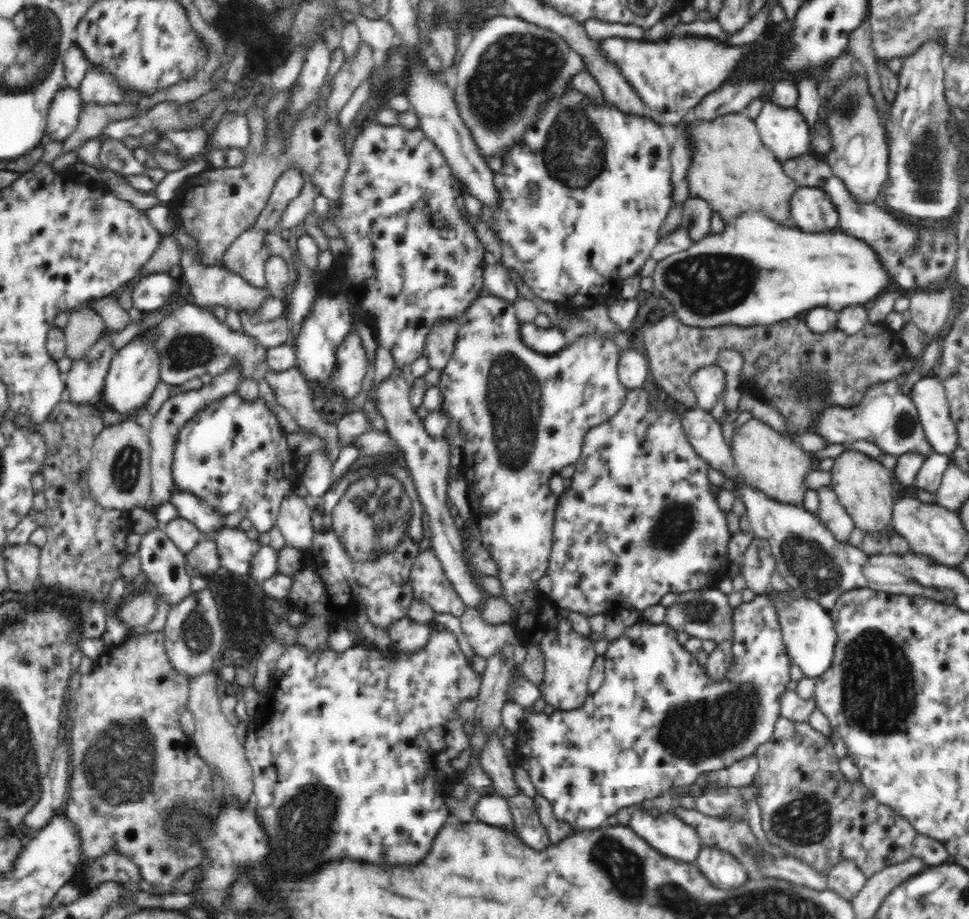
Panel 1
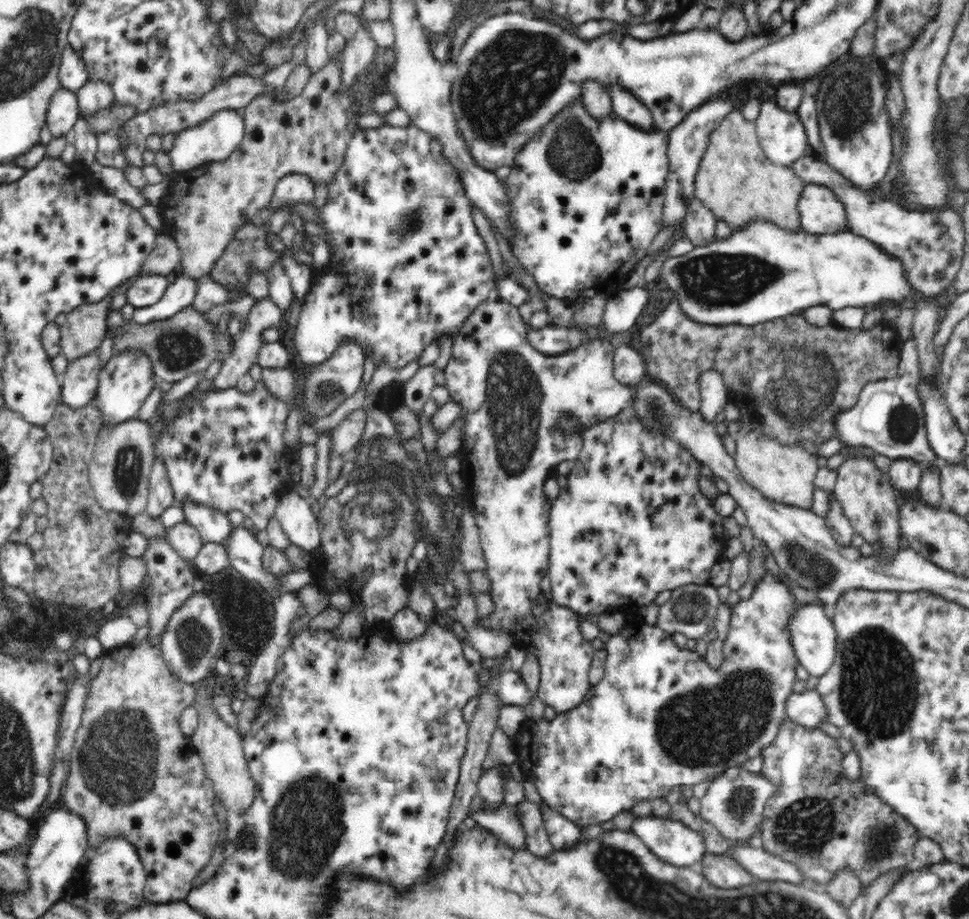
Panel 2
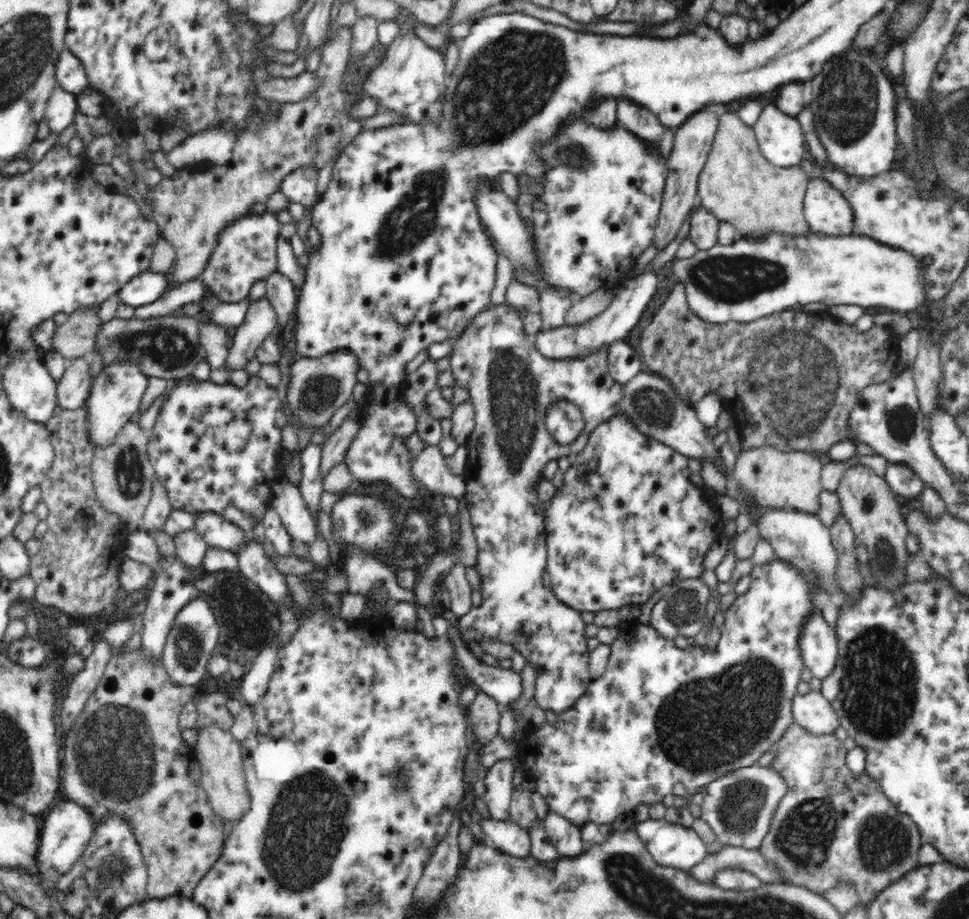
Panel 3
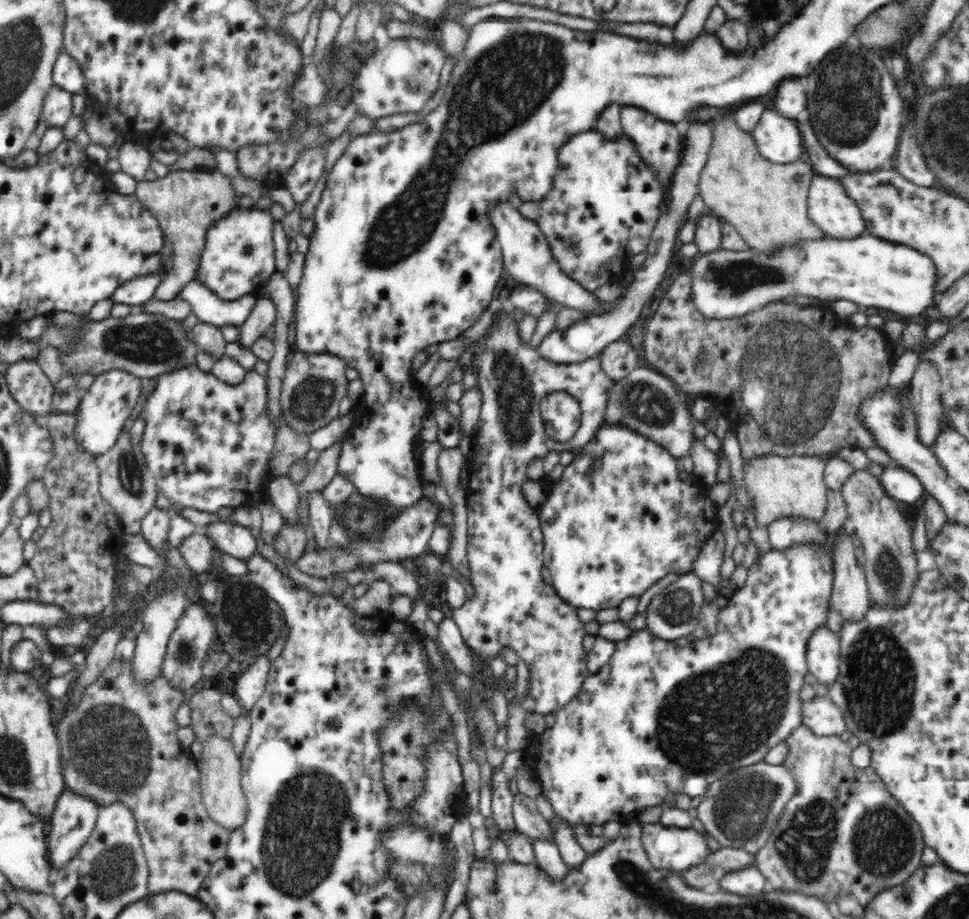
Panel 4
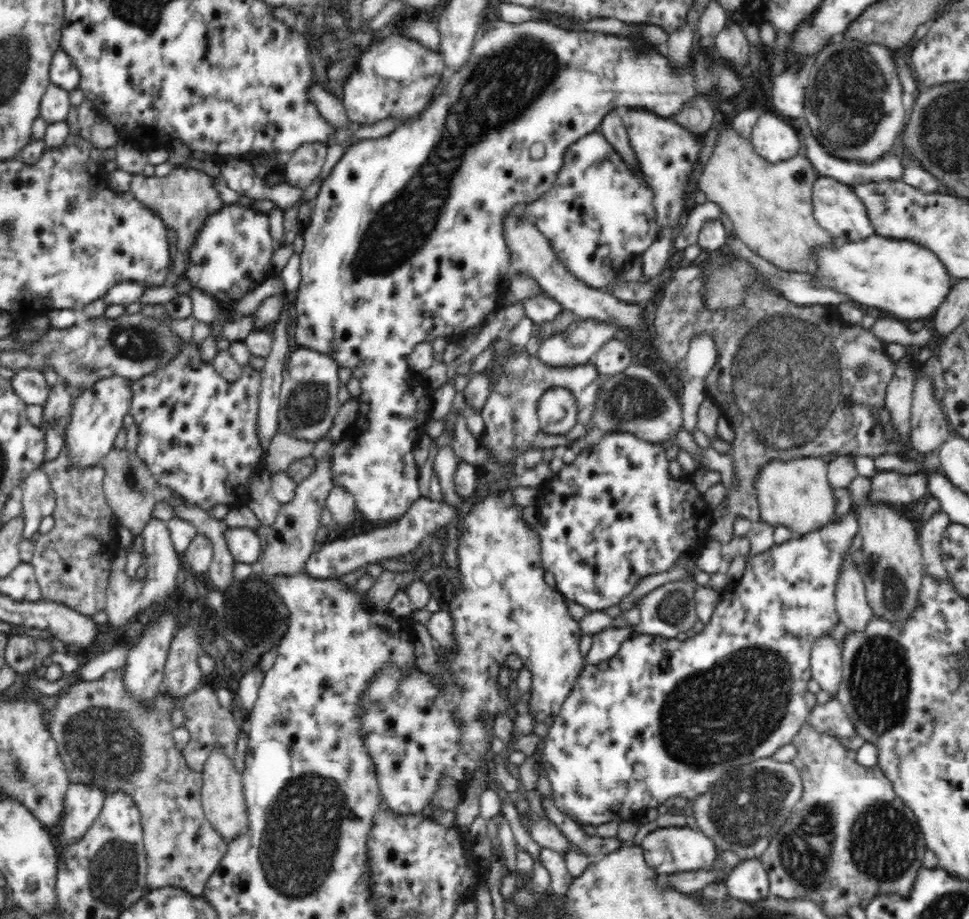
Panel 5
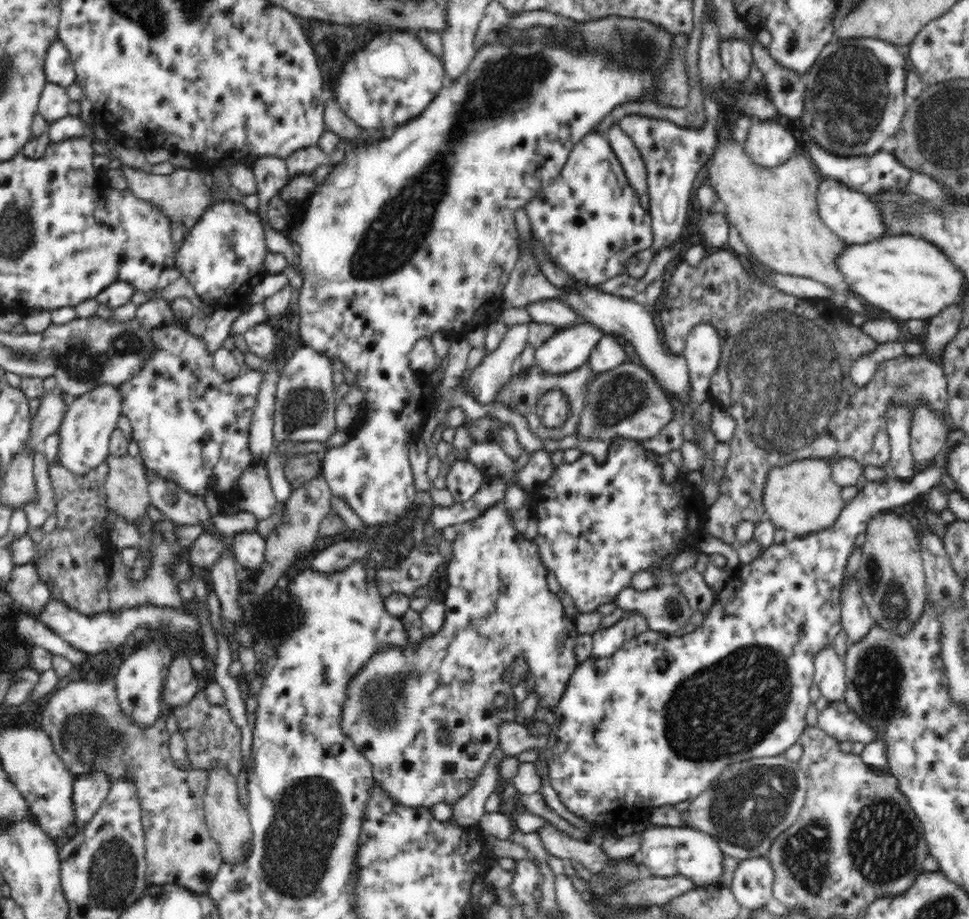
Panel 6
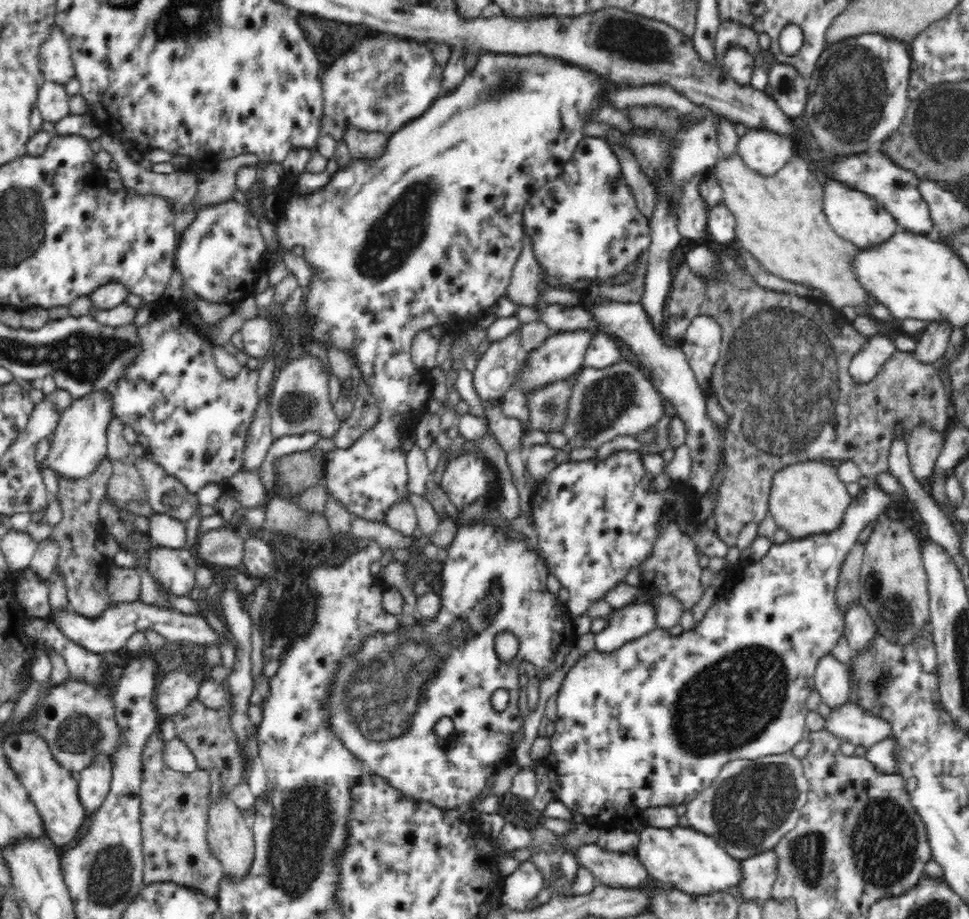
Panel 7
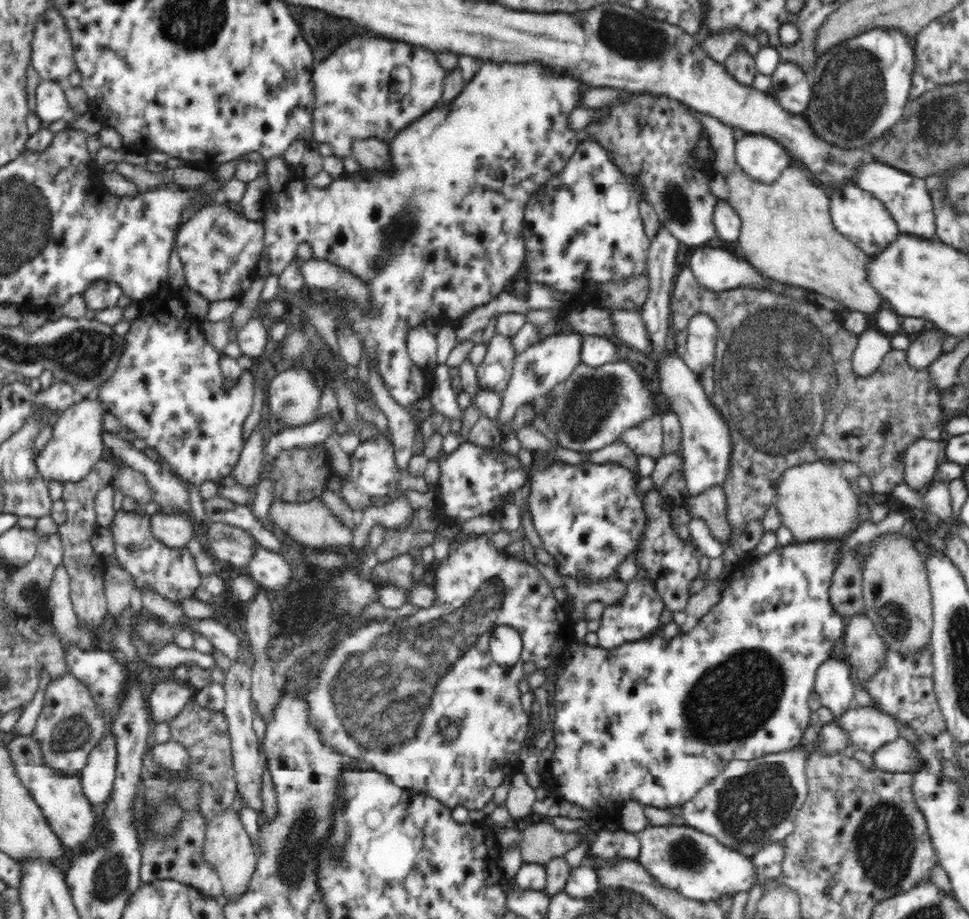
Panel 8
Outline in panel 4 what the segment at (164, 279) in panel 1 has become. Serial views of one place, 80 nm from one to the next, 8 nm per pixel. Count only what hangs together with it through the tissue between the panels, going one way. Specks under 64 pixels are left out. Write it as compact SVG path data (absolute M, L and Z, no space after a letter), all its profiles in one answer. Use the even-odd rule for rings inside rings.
M146 275L136 277L128 282L118 285L112 292L110 300L114 304L124 304L131 308L138 307L153 299L156 286L160 284L162 275Z

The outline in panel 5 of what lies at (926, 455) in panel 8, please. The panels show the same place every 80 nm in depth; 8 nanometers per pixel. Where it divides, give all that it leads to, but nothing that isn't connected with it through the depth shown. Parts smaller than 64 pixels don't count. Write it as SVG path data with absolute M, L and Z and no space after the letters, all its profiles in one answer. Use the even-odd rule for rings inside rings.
M920 377L913 388L913 399L911 406L911 426L912 429L912 445L914 451L920 453L936 453L939 446L946 442L950 435L953 434L947 416L943 413L942 406L934 401L932 395L932 381L928 377Z

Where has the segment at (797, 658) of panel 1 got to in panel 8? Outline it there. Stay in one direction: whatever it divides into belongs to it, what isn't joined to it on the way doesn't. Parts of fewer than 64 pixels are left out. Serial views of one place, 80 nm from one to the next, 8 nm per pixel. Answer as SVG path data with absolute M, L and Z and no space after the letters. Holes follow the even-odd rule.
M830 658L818 667L815 691L821 704L830 709L834 720L854 705L854 683L850 675L850 666L844 660Z

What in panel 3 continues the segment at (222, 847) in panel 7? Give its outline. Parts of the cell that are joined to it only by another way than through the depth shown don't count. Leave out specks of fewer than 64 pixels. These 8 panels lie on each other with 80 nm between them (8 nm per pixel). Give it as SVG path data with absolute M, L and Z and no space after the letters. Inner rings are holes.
M208 725L198 730L194 749L194 757L199 762L202 788L207 794L208 805L212 807L212 811L220 821L230 823L234 820L239 821L248 812L250 806L250 794L244 779L241 743L236 741L230 730L224 730L218 725Z

